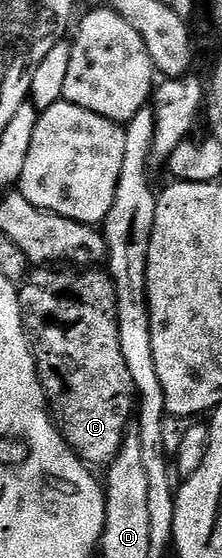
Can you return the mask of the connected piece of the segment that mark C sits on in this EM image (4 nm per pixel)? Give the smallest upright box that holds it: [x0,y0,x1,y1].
[18,268,136,467]

